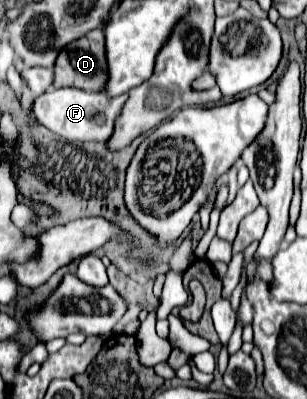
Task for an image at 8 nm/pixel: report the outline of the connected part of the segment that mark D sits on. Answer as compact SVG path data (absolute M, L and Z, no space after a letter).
M92 30L80 40L62 48L54 74L54 88L76 86L82 90L104 92L104 84L108 82L104 32Z

